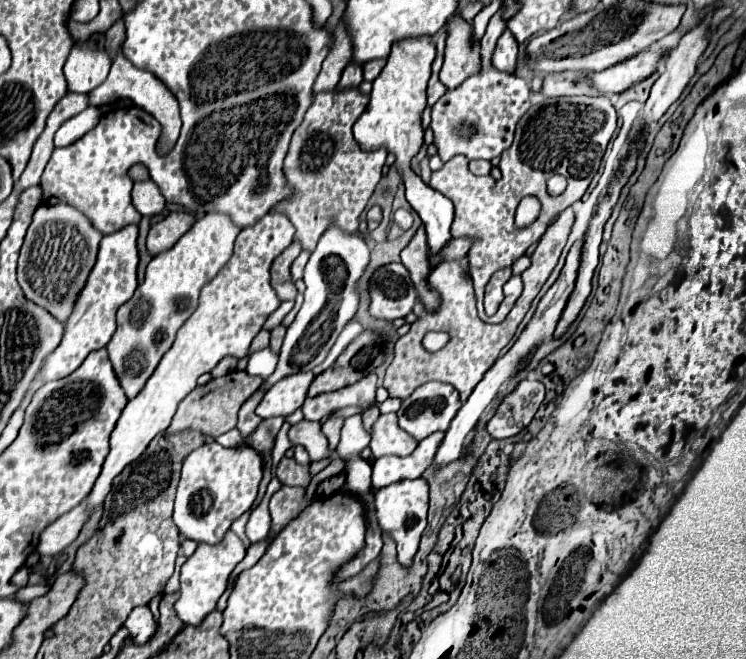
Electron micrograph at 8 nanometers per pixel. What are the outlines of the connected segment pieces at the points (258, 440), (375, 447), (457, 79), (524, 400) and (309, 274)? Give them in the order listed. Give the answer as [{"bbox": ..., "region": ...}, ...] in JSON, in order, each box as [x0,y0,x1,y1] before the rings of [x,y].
[{"bbox":[246,418,284,456],"region":[[[266,418],[258,424],[258,428],[254,430],[254,434],[250,434],[250,438],[246,438],[246,446],[254,448],[256,452],[260,452],[262,456],[270,454],[272,446],[274,446],[274,440],[276,440],[276,434],[278,430],[282,428],[284,424],[284,418]]]},{"bbox":[370,414,418,458],"region":[[[396,414],[380,416],[374,422],[372,440],[370,440],[370,448],[372,448],[374,458],[380,458],[384,454],[406,456],[406,454],[414,452],[416,446],[418,446],[418,442],[408,432],[398,428]]]},{"bbox":[440,16,480,90],"region":[[[454,16],[448,22],[446,58],[440,70],[440,82],[452,90],[460,86],[468,76],[480,70],[480,46],[470,44],[472,26]]]},{"bbox":[488,380,544,438],"region":[[[522,380],[518,388],[508,394],[498,406],[494,418],[488,422],[492,438],[512,438],[524,430],[544,400],[544,384],[538,380]]]},{"bbox":[266,224,370,386],"region":[[[332,224],[320,238],[316,250],[312,252],[306,268],[304,268],[304,302],[298,310],[294,322],[290,324],[282,350],[280,360],[276,366],[276,372],[266,380],[268,386],[276,384],[278,380],[296,374],[296,372],[308,372],[322,364],[326,360],[330,348],[334,346],[336,338],[340,336],[342,328],[354,318],[360,296],[358,296],[358,280],[364,274],[364,270],[370,264],[370,250],[366,242],[358,234],[342,232],[336,224]]]}]

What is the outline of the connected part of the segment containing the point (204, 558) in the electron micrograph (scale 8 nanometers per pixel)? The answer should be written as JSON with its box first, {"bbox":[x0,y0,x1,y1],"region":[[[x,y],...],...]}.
{"bbox":[174,530,246,626],"region":[[[230,530],[222,542],[210,546],[210,544],[200,544],[196,548],[196,552],[186,560],[186,564],[182,566],[180,572],[180,598],[174,604],[176,616],[186,624],[186,626],[200,626],[202,620],[216,610],[216,602],[218,598],[224,594],[226,586],[228,586],[228,578],[232,574],[232,570],[236,568],[238,562],[242,562],[242,558],[246,556],[246,548],[242,544],[242,540]]]}

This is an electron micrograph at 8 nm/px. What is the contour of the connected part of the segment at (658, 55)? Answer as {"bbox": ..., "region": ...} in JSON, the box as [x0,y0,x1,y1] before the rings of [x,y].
{"bbox":[590,48,668,94],"region":[[[666,48],[646,50],[646,52],[636,54],[630,60],[624,60],[622,64],[616,64],[602,72],[594,72],[590,78],[592,78],[592,84],[602,94],[620,94],[628,90],[630,86],[650,78],[666,56],[668,56]]]}

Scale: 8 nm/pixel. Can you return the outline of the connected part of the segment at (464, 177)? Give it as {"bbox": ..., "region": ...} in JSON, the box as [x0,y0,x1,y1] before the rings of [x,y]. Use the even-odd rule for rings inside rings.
{"bbox":[430,96,616,324],"region":[[[562,96],[562,98],[538,98],[530,110],[522,116],[522,120],[518,122],[516,134],[514,134],[514,142],[512,146],[502,152],[500,156],[500,170],[502,170],[502,178],[494,180],[492,176],[474,176],[468,170],[468,160],[464,156],[454,156],[450,162],[444,164],[442,170],[432,172],[432,180],[430,186],[434,190],[438,190],[440,194],[444,194],[446,198],[452,200],[454,204],[454,224],[452,224],[452,236],[468,236],[470,240],[474,240],[470,252],[468,252],[468,260],[470,260],[470,274],[474,280],[474,292],[476,292],[476,302],[478,302],[478,316],[484,322],[490,324],[498,324],[504,318],[490,318],[484,314],[484,306],[482,306],[482,298],[484,298],[484,286],[490,280],[490,276],[506,266],[512,266],[520,256],[526,254],[528,246],[536,244],[542,234],[546,232],[550,220],[554,216],[558,216],[562,210],[566,210],[566,206],[572,206],[574,202],[578,202],[584,192],[588,190],[596,170],[600,168],[600,160],[604,156],[604,150],[612,138],[616,130],[616,110],[610,104],[610,100],[606,96],[596,96],[596,98],[588,98],[588,96]],[[560,172],[562,176],[568,178],[568,188],[564,190],[564,194],[552,198],[546,192],[546,180],[554,174]],[[526,194],[536,194],[536,198],[542,204],[542,212],[536,218],[536,222],[532,222],[526,228],[516,228],[514,224],[514,212],[518,202],[526,196]]]}

